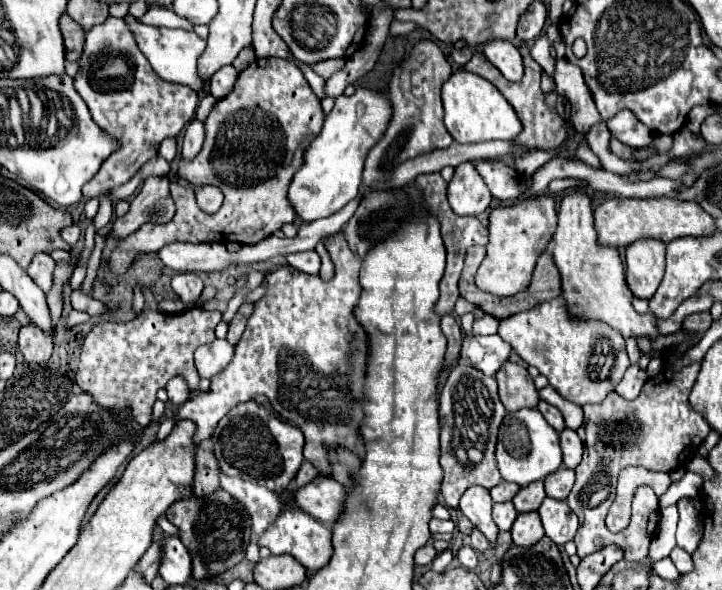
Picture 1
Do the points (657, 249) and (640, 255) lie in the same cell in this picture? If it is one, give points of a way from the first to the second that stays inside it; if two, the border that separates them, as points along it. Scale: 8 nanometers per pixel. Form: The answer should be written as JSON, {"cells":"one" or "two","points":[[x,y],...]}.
{"cells":"one","points":[[646,245]]}

